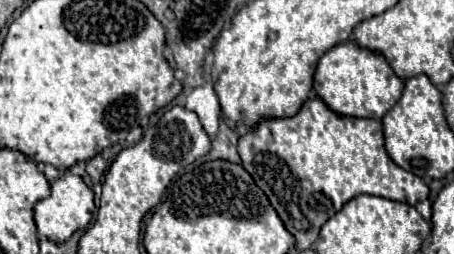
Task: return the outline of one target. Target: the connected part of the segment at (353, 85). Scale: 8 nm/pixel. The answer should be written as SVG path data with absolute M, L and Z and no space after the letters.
M346 42L328 50L318 60L314 72L314 90L318 98L340 116L380 120L398 102L402 88L404 82L392 72L380 54L364 50L354 42Z

